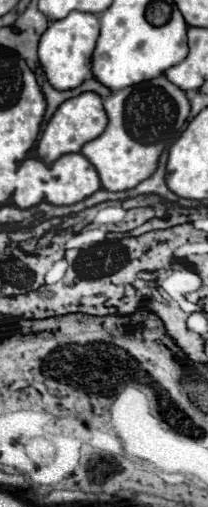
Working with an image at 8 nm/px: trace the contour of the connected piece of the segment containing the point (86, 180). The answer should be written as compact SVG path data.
M81 153L59 157L51 165L51 181L45 201L51 205L73 205L101 189L101 181L93 165Z

